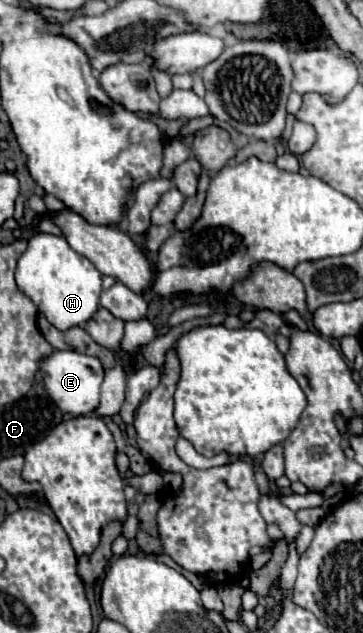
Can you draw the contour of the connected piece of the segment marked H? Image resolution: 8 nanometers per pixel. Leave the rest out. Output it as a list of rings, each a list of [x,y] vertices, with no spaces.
[[[36,234],[28,240],[26,252],[18,260],[16,284],[22,292],[28,292],[38,310],[48,318],[58,330],[68,330],[72,326],[84,326],[86,320],[100,308],[98,298],[102,292],[100,272],[96,266],[76,250],[72,250],[62,236]]]

